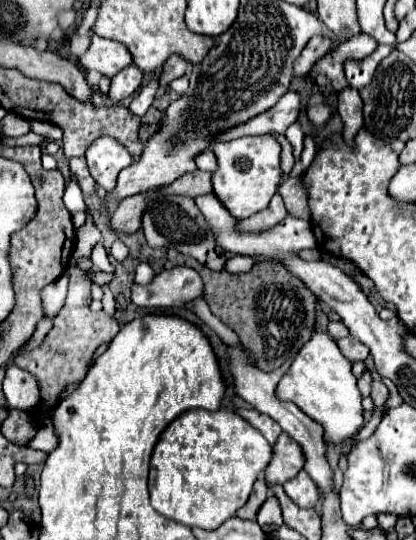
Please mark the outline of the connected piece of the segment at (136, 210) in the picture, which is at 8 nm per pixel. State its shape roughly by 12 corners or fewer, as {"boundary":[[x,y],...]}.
{"boundary":[[146,195],[118,203],[110,215],[114,233],[132,235],[140,229]]}

